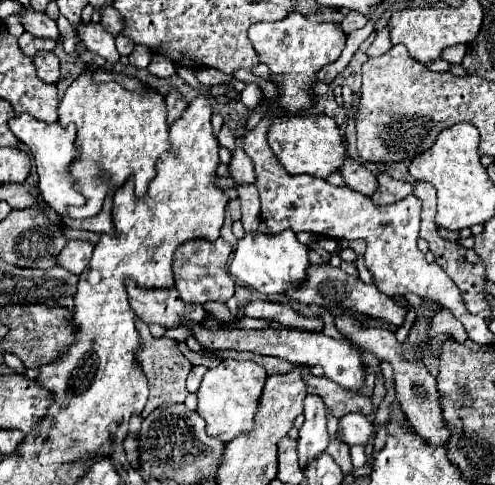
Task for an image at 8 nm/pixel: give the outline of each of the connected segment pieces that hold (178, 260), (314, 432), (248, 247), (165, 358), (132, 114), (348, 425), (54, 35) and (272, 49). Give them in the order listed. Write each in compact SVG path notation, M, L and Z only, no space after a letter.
M218 237L214 242L206 239L189 240L176 250L172 264L175 288L186 303L206 303L206 301L226 303L234 295L236 291L234 279L226 269L230 253L232 245L222 237Z
M308 395L304 401L304 425L298 435L298 455L300 465L306 467L314 455L322 455L330 443L330 435L326 431L326 407L322 397Z
M286 229L278 235L262 235L262 233L246 233L244 239L238 241L238 247L232 255L230 273L246 283L248 287L256 289L264 295L284 295L292 287L300 287L306 281L306 269L310 267L308 261L308 247L302 245L294 231Z
M136 317L136 329L138 329L138 333L140 333L140 349L136 351L136 359L138 359L140 367L142 367L142 371L146 373L146 381L148 381L148 389L150 389L148 403L146 403L144 411L142 411L142 417L146 417L150 409L158 409L158 407L164 405L164 403L174 403L174 401L176 401L176 403L178 403L178 401L184 403L184 399L186 399L186 395L188 395L186 377L188 377L192 365L190 365L190 361L178 351L176 341L166 339L166 337L162 337L162 339L152 337L150 331L148 331L148 325L144 325L138 317Z
M84 69L66 89L58 107L62 125L76 125L78 159L70 167L70 175L78 191L86 197L86 205L70 207L72 219L86 219L100 213L104 197L122 187L130 177L136 181L136 197L146 195L148 183L156 175L156 163L164 151L170 151L166 101L156 89L144 85L144 91L128 91L118 81L94 83L92 69Z
M348 413L340 417L340 431L344 443L348 445L366 445L374 437L372 421L360 413Z
M24 7L24 9L18 13L18 17L20 17L20 23L24 25L24 29L26 29L30 35L58 41L58 27L56 27L56 23L54 23L46 13L36 13L36 11Z
M292 13L276 23L254 23L248 37L258 53L259 62L268 65L270 81L278 85L278 93L268 103L284 109L286 117L300 115L304 103L314 103L312 87L318 81L316 73L325 65L334 63L346 43L346 33L340 23L314 23L300 13Z

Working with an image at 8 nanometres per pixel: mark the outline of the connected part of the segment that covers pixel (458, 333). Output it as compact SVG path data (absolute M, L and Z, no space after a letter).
M440 309L434 315L434 319L430 323L430 329L428 329L428 335L430 337L440 337L440 335L454 337L458 343L464 343L468 339L466 329L462 327L462 323L448 309Z

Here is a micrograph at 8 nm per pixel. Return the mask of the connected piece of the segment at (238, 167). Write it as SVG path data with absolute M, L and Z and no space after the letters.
M242 137L236 143L236 151L232 153L232 163L230 163L232 177L236 179L238 185L250 185L256 183L256 171L250 161L250 157L242 151Z

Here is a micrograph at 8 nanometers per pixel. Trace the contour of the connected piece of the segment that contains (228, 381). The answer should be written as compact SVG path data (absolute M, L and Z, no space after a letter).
M226 359L202 379L198 389L198 415L206 421L206 433L230 443L236 435L248 433L254 429L254 415L258 409L258 397L262 395L262 387L266 383L266 369L252 361L234 361Z

